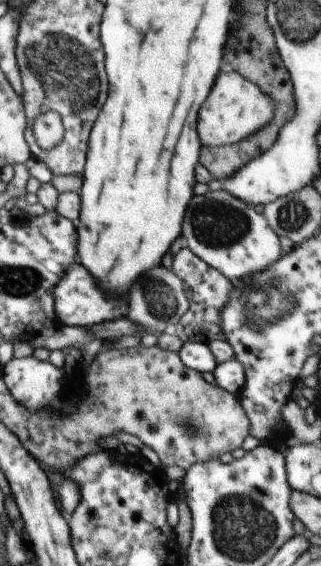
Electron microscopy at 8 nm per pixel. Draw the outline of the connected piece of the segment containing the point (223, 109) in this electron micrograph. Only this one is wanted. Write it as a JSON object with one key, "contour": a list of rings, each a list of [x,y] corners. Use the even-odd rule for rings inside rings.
{"contour":[[[230,71],[230,73],[222,72],[218,75],[218,79],[216,79],[208,99],[206,99],[206,103],[200,107],[200,113],[198,113],[198,135],[200,135],[202,146],[230,146],[246,140],[250,135],[257,132],[265,132],[263,128],[266,128],[274,117],[275,102],[266,92],[262,92],[262,89],[257,84],[251,83],[250,80],[245,79],[236,71]]]}

